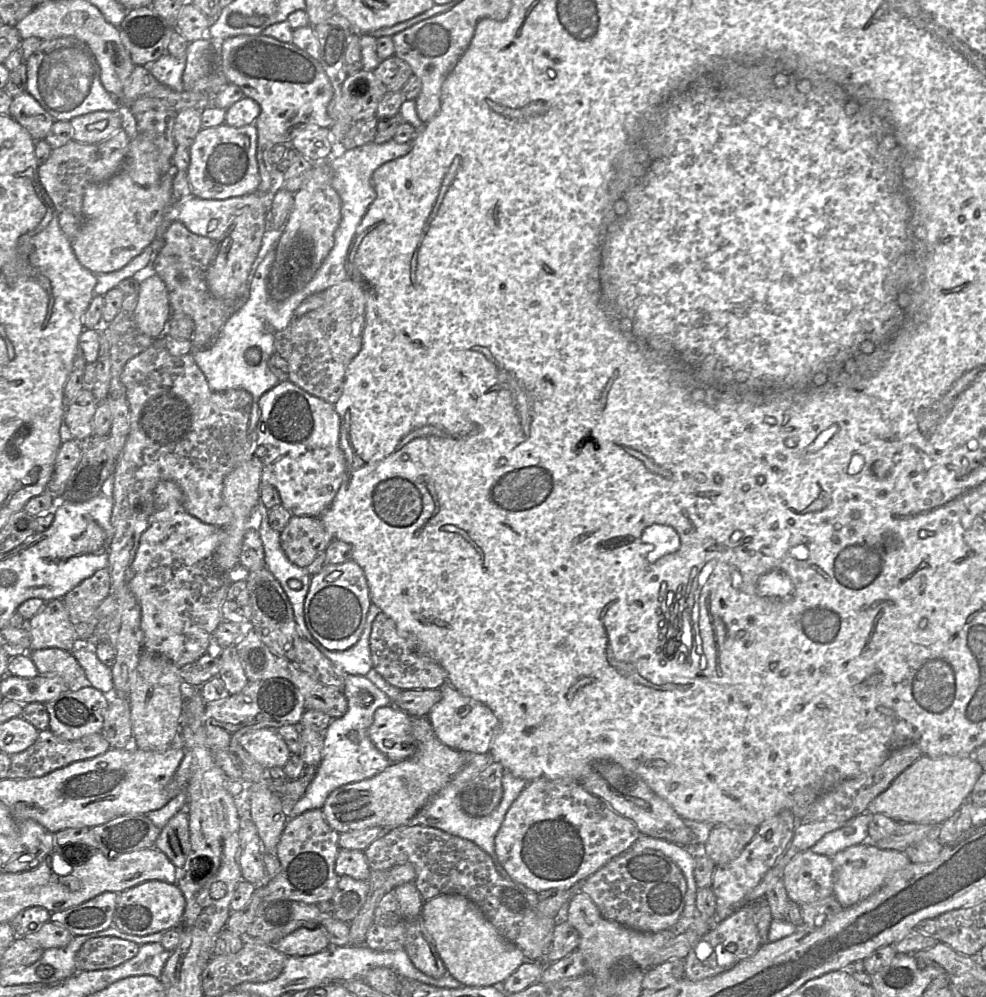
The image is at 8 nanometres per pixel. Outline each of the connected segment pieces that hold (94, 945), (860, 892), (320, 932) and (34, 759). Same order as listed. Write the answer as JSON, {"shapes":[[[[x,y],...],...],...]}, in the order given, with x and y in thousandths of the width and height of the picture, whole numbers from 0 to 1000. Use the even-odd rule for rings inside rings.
{"shapes":[[[[99,940],[87,944],[77,957],[78,974],[94,974],[118,970],[141,955],[141,948],[119,940]]],[[[884,846],[861,849],[843,860],[846,874],[845,897],[855,911],[860,911],[881,900],[909,874],[923,863],[917,854],[892,852]]],[[[305,930],[281,945],[271,947],[276,948],[291,959],[317,958],[333,949],[342,949],[335,947],[331,934],[327,930],[319,932]]],[[[50,730],[40,733],[37,743],[26,752],[10,758],[8,781],[30,781],[45,778],[71,765],[88,762],[106,755],[112,750],[102,734],[95,735],[79,742],[66,742],[57,738]]]]}

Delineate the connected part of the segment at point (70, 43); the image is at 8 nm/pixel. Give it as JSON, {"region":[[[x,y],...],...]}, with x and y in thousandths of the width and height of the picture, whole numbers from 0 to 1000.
{"region":[[[73,36],[42,40],[40,47],[25,61],[27,80],[25,91],[28,92],[54,118],[55,121],[72,119],[95,111],[119,111],[124,119],[124,129],[132,140],[140,136],[139,124],[132,105],[127,105],[114,96],[103,85],[101,67],[90,46]]]}

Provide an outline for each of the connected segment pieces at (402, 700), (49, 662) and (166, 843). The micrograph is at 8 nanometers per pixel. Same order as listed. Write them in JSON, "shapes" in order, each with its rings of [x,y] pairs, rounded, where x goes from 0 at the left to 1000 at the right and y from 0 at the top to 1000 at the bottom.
{"shapes":[[[[446,690],[413,691],[406,694],[398,706],[418,719],[432,719],[437,710],[446,703]]],[[[46,650],[29,654],[41,677],[61,679],[71,693],[90,688],[86,674],[74,656],[60,650]]],[[[190,809],[178,815],[163,831],[156,850],[168,857],[180,872],[186,870],[193,853]]]]}

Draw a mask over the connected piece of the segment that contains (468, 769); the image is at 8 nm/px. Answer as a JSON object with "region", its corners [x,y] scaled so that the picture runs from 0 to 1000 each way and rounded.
{"region":[[[497,754],[491,756],[477,756],[477,761],[474,766],[434,803],[434,805],[422,816],[415,826],[426,826],[428,828],[442,830],[454,837],[481,845],[499,861],[507,878],[513,882],[518,882],[505,864],[502,854],[502,841],[516,810],[537,784],[531,781],[521,779],[517,774],[511,772],[509,781],[510,799],[502,812],[495,817],[480,818],[472,814],[468,808],[468,796],[499,763]]]}

